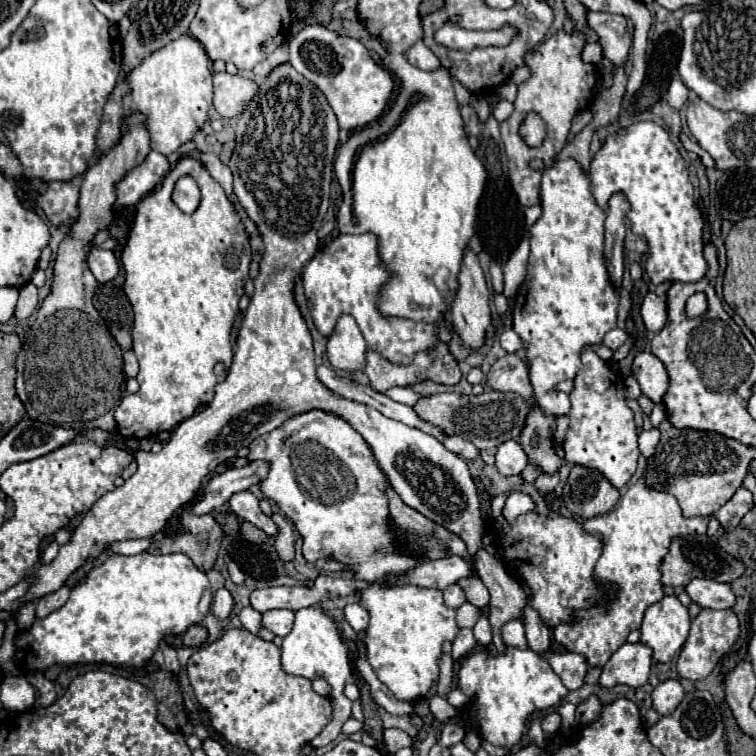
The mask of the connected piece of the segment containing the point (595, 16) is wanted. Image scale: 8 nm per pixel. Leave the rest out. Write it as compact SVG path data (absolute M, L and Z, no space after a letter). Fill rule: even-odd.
M588 12L586 22L598 34L602 54L616 66L622 66L632 46L632 36L628 32L626 18L608 12Z

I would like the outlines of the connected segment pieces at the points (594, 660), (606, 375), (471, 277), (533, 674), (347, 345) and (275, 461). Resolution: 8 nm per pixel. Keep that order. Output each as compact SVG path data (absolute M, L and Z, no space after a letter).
M644 478L626 490L618 500L616 508L604 514L600 520L590 518L582 522L584 532L602 538L602 554L594 566L594 580L616 590L592 608L574 610L570 622L560 622L552 628L554 642L564 646L568 652L582 654L588 666L602 668L606 660L626 642L632 630L640 628L644 610L664 598L660 584L660 558L668 552L670 540L684 534L706 534L710 518L696 516L684 518L676 498L668 492L648 490Z
M586 346L582 350L582 368L574 378L574 390L570 392L570 430L566 434L566 462L598 470L614 488L622 488L632 474L636 472L636 462L638 462L638 432L634 424L634 414L626 406L626 396L624 396L624 379L621 375L614 374L610 365L598 358L592 346Z
M470 248L464 250L462 268L460 268L460 274L458 274L458 288L456 288L456 294L454 294L454 302L450 306L450 320L456 328L456 332L460 334L462 342L468 348L478 350L478 348L484 346L484 334L486 334L486 328L490 324L490 292L488 292L488 286L486 286L484 272L478 264L478 256Z
M508 648L502 656L492 656L486 650L476 650L460 662L458 688L474 700L480 736L494 746L510 750L520 742L530 716L558 706L568 694L566 686L556 678L556 672L534 650Z
M340 316L336 330L328 338L328 360L344 372L362 370L366 366L366 342L352 316Z
M310 410L308 414L300 414L296 418L290 418L288 422L284 422L284 426L280 426L276 432L268 432L260 438L256 438L252 444L250 444L250 456L248 460L252 458L260 458L260 460L268 460L270 462L270 472L268 472L268 478L260 482L260 488L262 488L262 496L264 498L270 498L276 502L276 506L282 510L284 516L288 516L298 534L302 536L302 554L308 562L314 562L318 558L324 558L324 560L336 560L336 562L342 562L346 564L352 572L354 572L354 578L356 580L364 580L368 586L360 590L360 606L368 610L370 614L370 622L368 622L368 628L366 628L366 654L368 654L368 662L372 666L372 670L376 672L378 680L402 702L414 702L422 696L428 694L428 690L432 688L432 684L438 680L438 660L440 660L440 654L442 654L442 644L446 640L454 640L456 634L458 634L458 624L456 624L456 610L454 608L448 608L444 606L444 598L442 598L442 590L434 590L434 588L420 588L420 586L412 586L412 584L404 584L404 586L398 586L394 582L394 578L398 578L400 574L406 574L410 572L412 568L418 566L418 558L416 556L410 556L406 552L400 550L400 542L396 538L396 532L392 530L392 520L390 520L390 512L388 512L388 498L386 498L386 478L384 478L384 472L380 470L380 466L376 464L376 460L372 458L372 450L368 450L368 444L364 442L364 438L360 438L360 434L356 434L356 430L352 430L352 426L348 426L346 422L340 422L340 418L336 418L334 414L324 414L322 410Z

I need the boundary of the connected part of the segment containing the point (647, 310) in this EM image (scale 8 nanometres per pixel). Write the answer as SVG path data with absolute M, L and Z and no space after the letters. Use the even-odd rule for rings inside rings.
M648 292L642 306L640 306L640 314L642 314L642 320L646 324L648 330L652 332L660 332L668 320L668 314L666 314L666 302L662 298L658 298L654 292Z

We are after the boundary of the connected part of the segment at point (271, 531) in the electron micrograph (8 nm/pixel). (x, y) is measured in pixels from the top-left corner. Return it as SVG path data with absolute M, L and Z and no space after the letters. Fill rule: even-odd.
M250 490L236 492L230 498L230 508L236 516L252 522L254 526L260 526L260 530L264 530L268 536L276 536L276 532L278 532L276 524L272 522L270 516L262 514L262 510L258 508L258 498Z

